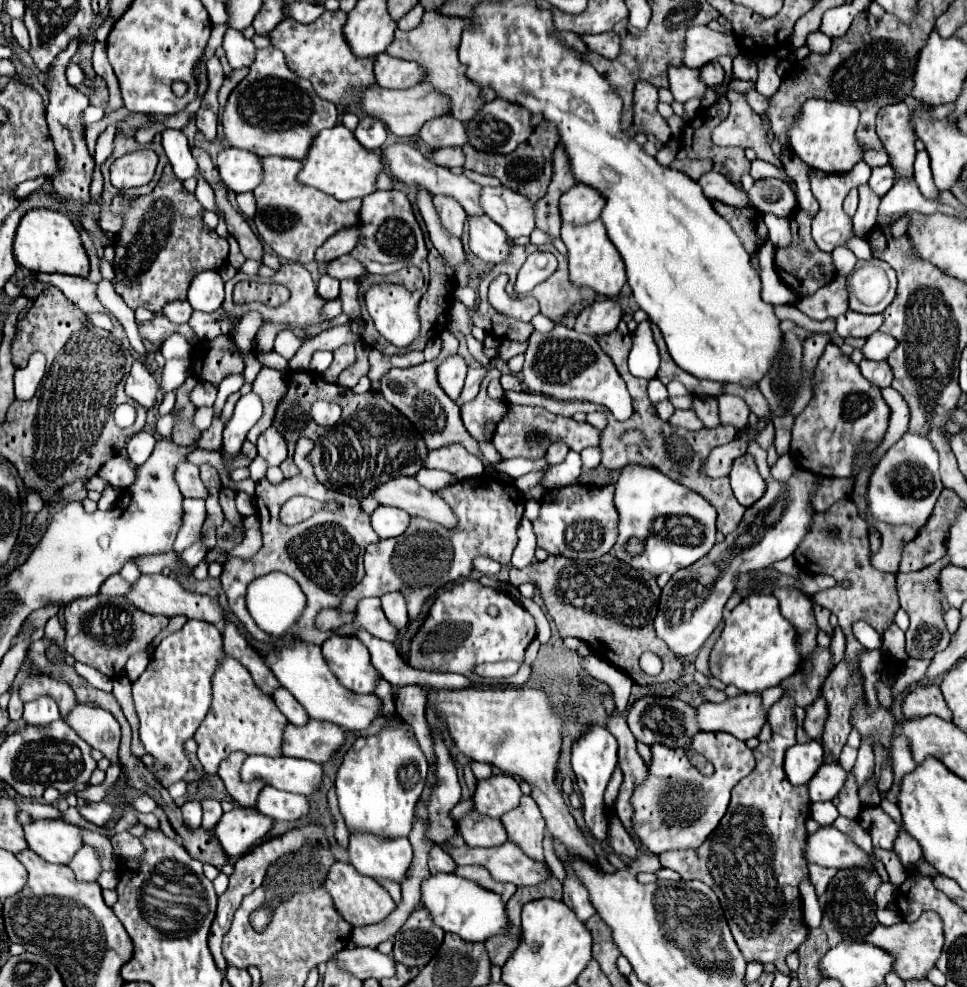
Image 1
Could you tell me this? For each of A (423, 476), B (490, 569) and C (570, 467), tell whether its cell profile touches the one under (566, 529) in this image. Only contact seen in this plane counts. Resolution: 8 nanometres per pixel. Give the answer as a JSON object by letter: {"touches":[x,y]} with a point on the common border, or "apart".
{"A":"apart","B":"apart","C":{"touches":[563,486]}}

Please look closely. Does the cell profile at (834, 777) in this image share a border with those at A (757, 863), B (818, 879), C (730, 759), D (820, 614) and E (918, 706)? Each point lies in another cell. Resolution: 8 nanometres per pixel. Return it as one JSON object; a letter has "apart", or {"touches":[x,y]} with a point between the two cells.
{"A":{"touches":[808,794]},"B":"apart","C":"apart","D":"apart","E":"apart"}

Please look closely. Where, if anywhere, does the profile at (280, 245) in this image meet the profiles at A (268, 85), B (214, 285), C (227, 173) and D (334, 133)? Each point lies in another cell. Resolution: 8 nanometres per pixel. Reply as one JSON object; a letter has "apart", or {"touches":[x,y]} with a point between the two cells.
{"A":{"touches":[282,157]},"B":"apart","C":{"touches":[261,176]},"D":{"touches":[319,189]}}

